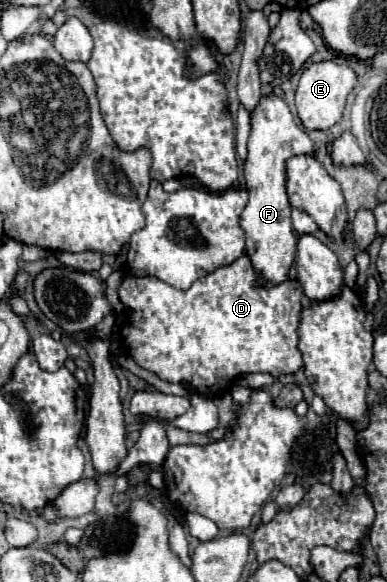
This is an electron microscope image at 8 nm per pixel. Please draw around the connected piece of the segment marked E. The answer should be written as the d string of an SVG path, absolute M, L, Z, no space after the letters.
M318 61L310 63L298 83L296 89L296 109L306 129L330 129L334 123L342 119L342 111L346 105L346 97L356 85L356 73L348 65L338 65L334 61Z

